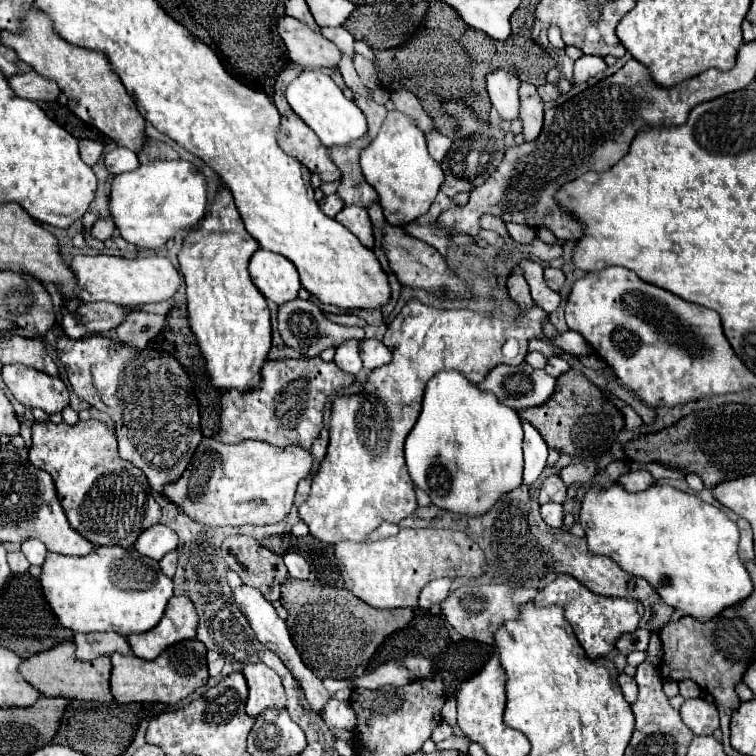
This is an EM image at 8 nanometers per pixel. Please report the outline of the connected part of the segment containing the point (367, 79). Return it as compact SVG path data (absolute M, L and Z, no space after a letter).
M356 54L354 56L354 68L356 68L356 72L358 72L358 76L360 76L360 80L364 82L366 88L374 90L378 86L378 76L376 76L376 68L374 68L372 60Z

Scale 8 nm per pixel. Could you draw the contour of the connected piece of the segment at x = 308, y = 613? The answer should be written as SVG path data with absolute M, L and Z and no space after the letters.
M286 578L286 582L282 582L280 602L288 610L286 622L294 646L298 648L304 664L320 678L352 680L362 676L370 656L384 642L384 638L412 620L410 608L378 610L356 598L350 590L332 588L318 580Z

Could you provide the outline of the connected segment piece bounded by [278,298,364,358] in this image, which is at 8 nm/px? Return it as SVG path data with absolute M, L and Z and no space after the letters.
M300 298L280 306L280 310L278 310L278 330L280 330L280 336L282 336L284 344L294 348L294 350L300 350L306 358L320 356L320 352L324 352L330 346L338 348L346 340L362 340L364 338L364 328L338 326L338 324L330 322L324 316L324 312L318 310L316 304L312 304L310 300L300 300Z

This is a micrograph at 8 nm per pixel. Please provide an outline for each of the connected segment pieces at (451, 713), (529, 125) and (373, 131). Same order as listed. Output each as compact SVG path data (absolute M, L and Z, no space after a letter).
M450 696L450 698L446 700L446 704L444 704L444 712L442 712L442 718L444 718L444 722L448 722L448 724L454 728L454 734L464 736L462 730L458 728L458 724L456 724L456 698Z
M522 84L520 86L520 118L524 122L524 138L526 142L532 142L540 130L542 130L542 120L544 120L544 102L536 92L536 86L532 84Z
M366 94L356 96L356 104L362 108L362 112L364 112L366 120L368 120L368 138L372 140L372 138L378 134L380 126L382 126L382 120L384 120L384 116L386 116L386 108L380 106L380 104L376 104L376 102L374 102L372 98L368 98Z

